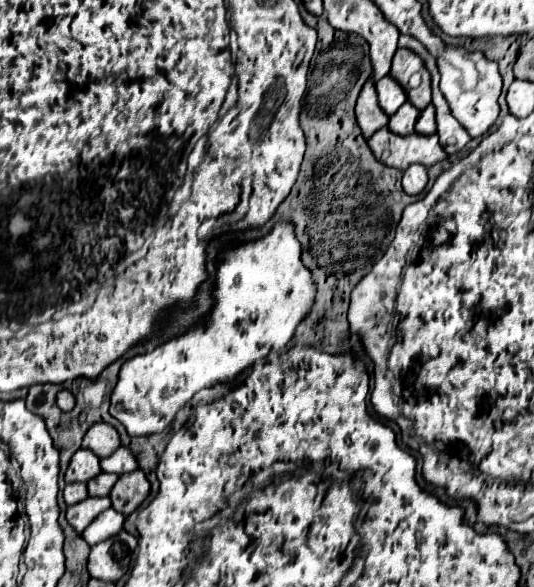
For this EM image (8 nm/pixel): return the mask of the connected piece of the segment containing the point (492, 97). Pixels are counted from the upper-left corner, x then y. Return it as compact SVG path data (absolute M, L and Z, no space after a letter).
M474 52L474 62L476 62L476 68L478 68L478 84L476 84L474 90L464 90L460 86L460 72L456 68L452 68L444 58L438 58L438 62L442 62L440 64L440 74L442 74L440 88L442 88L444 98L450 104L450 110L452 110L454 118L466 128L466 132L472 138L478 138L478 136L486 134L490 130L490 126L496 122L498 112L500 112L498 96L502 92L502 78L500 78L500 72L498 72L498 64L486 60L482 52Z

